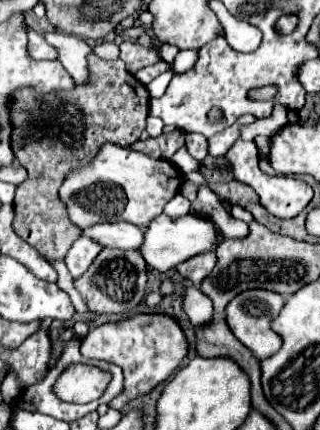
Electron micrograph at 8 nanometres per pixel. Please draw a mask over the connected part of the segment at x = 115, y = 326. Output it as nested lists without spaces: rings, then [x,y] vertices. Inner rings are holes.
[[[151,313],[151,315],[133,315],[123,321],[111,321],[95,327],[81,343],[81,353],[85,357],[105,359],[109,363],[115,363],[123,369],[125,375],[125,389],[119,397],[115,397],[109,407],[121,411],[127,403],[133,399],[151,393],[157,385],[165,383],[169,375],[181,365],[181,361],[187,357],[189,343],[185,337],[185,331],[181,329],[179,321],[171,315],[163,313]]]

